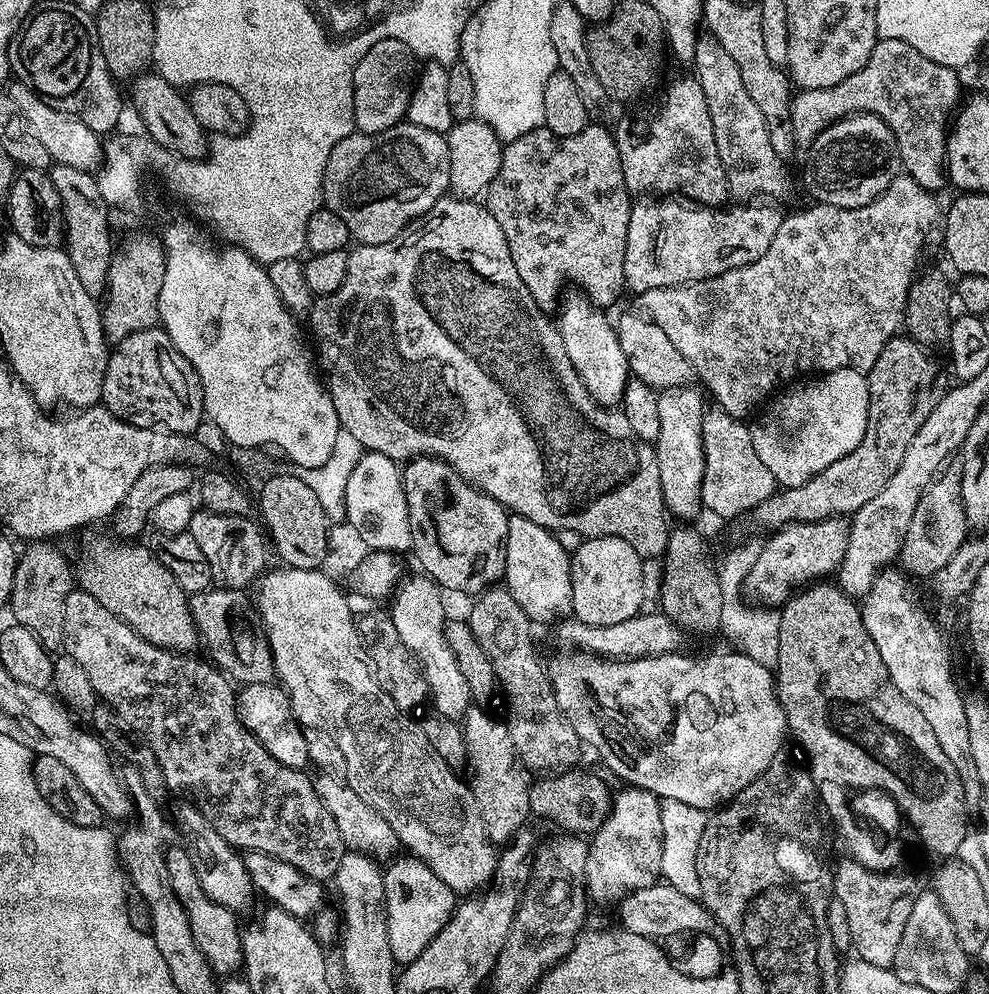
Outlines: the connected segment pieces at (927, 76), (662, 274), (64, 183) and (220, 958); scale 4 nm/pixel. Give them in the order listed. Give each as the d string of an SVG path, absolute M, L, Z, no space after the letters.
M877 39L866 66L862 66L858 74L842 78L838 86L805 88L793 95L790 113L793 141L797 145L811 145L812 139L823 128L829 128L835 120L870 112L880 116L882 122L890 126L900 151L903 171L923 188L937 190L946 184L946 129L961 99L960 76L957 69L932 62L902 40Z
M656 194L651 197L652 200L647 204L647 199L640 198L633 203L632 213L630 214L630 222L626 230L626 250L624 251L624 282L629 289L633 288L636 294L642 294L651 288L672 288L676 284L690 284L694 280L705 280L708 276L717 276L726 270L734 270L746 266L750 262L754 262L758 258L762 258L762 254L766 254L766 250L770 250L770 242L774 242L774 234L778 234L778 226L782 226L786 215L785 209L780 206L773 206L768 202L760 202L764 204L748 204L752 202L736 202L732 209L727 212L727 207L713 206L710 204L698 204L694 200L681 198L676 194Z
M59 162L53 163L51 168L52 184L58 190L64 213L63 247L78 274L78 282L86 286L91 296L103 297L108 291L108 277L114 264L112 232L108 229L110 205L100 197L97 177L89 169L66 166Z
M183 846L169 847L166 855L170 886L174 890L178 902L182 902L182 906L186 910L190 922L190 934L194 934L194 942L198 942L198 950L202 952L217 977L227 978L239 973L244 962L244 951L240 948L242 928L239 923L236 925L237 913L206 898L206 890L202 890L202 886L198 882L198 874L194 874L194 864L190 862L187 848Z

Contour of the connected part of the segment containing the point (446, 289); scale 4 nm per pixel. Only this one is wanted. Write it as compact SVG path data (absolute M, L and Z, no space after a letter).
M472 198L448 199L440 199L425 216L410 221L408 227L403 228L400 235L390 242L356 244L348 252L346 278L342 286L338 286L334 294L313 299L306 319L312 323L312 332L320 343L318 364L326 377L334 410L338 410L341 429L354 434L361 449L381 452L397 462L420 455L436 456L450 465L467 484L473 484L475 488L490 494L490 498L498 501L509 513L530 518L530 522L538 522L538 526L543 528L565 528L568 532L577 532L580 538L617 536L630 542L641 558L663 557L668 548L670 516L664 507L655 447L630 430L630 422L626 422L623 411L599 404L590 390L586 390L578 370L574 370L574 362L570 362L570 354L566 354L559 327L553 317L551 320L548 317L551 315L538 306L526 282L522 282L518 266L514 266L512 261L506 234L502 234L502 226L498 226L494 214L483 203Z

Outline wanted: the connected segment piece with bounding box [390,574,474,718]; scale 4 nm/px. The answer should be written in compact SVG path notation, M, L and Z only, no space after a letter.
M409 575L397 587L390 600L392 603L390 615L395 628L398 629L398 638L402 638L402 642L411 650L424 672L430 704L436 707L433 709L439 715L460 718L473 707L474 701L470 694L470 682L466 682L466 674L462 674L462 666L458 666L458 658L454 650L450 650L446 638L445 593L431 576L419 575L412 577Z

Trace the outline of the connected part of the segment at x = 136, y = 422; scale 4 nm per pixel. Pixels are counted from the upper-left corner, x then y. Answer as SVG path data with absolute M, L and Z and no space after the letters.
M163 327L138 330L126 338L122 338L111 349L106 374L104 375L103 407L111 410L120 420L139 428L154 428L161 432L195 433L200 420L205 419L204 395L198 374L182 358L182 354L170 342Z

